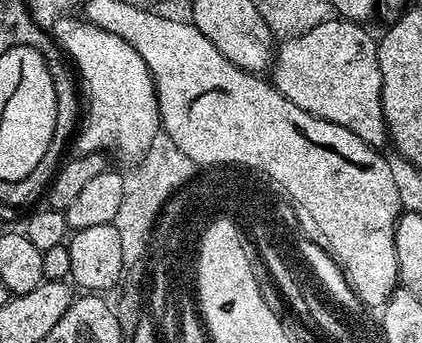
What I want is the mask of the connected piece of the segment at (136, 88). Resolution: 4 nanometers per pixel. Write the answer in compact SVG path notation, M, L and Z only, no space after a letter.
M70 19L53 22L50 33L66 54L67 60L74 66L82 86L83 100L84 97L88 100L88 114L85 117L83 114L82 124L74 137L75 152L85 155L113 149L118 156L125 157L128 163L143 158L144 154L153 148L152 140L156 133L158 137L161 132L156 94L152 92L147 69L140 62L138 54L114 34L83 20L68 20Z

